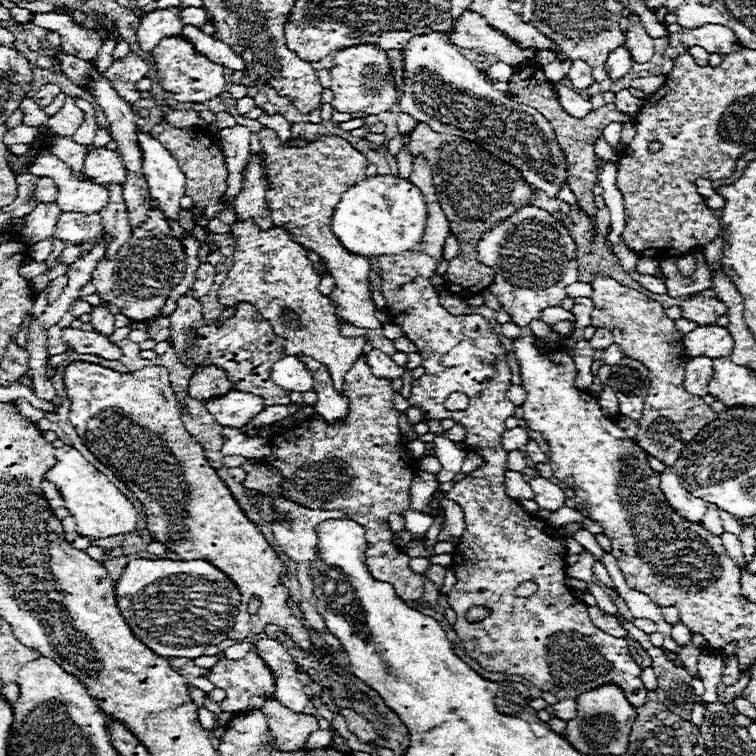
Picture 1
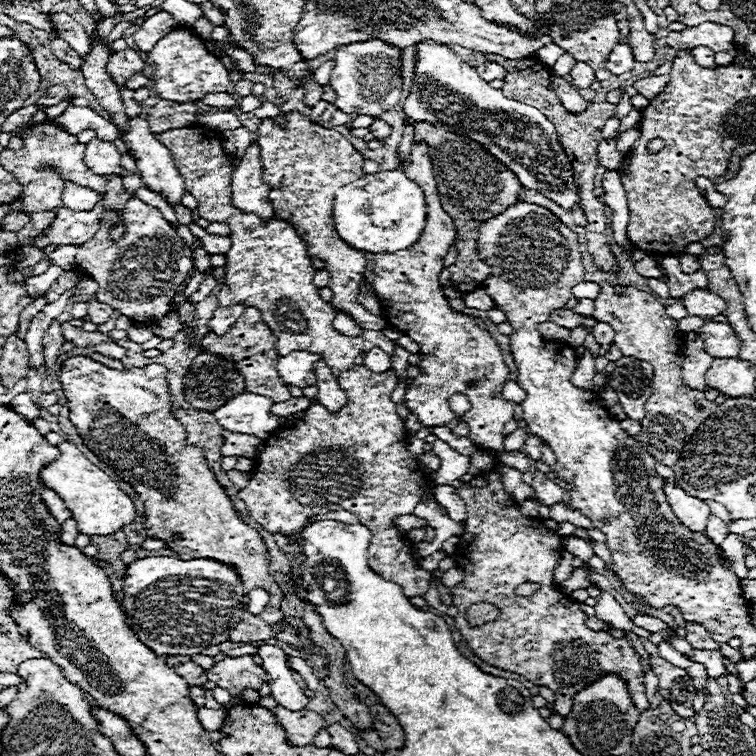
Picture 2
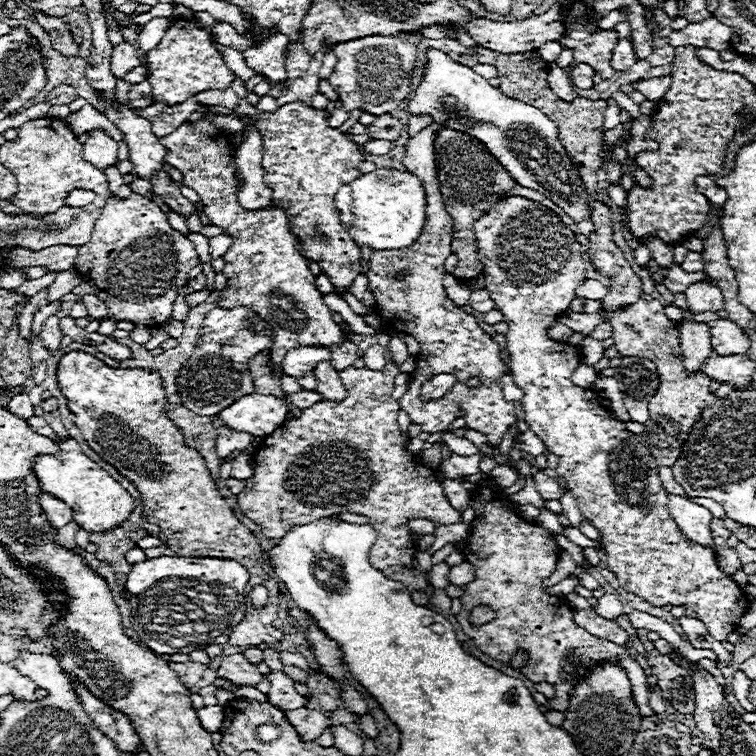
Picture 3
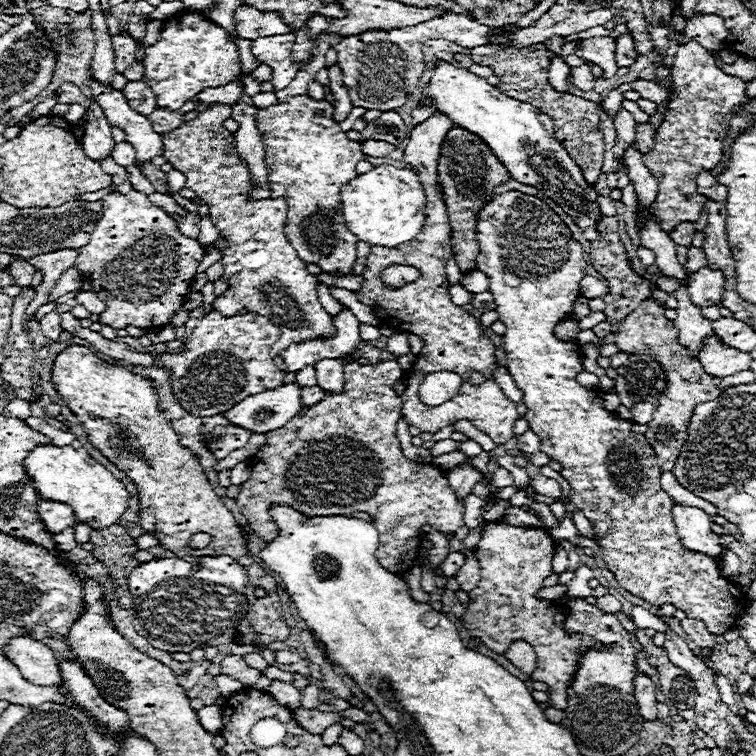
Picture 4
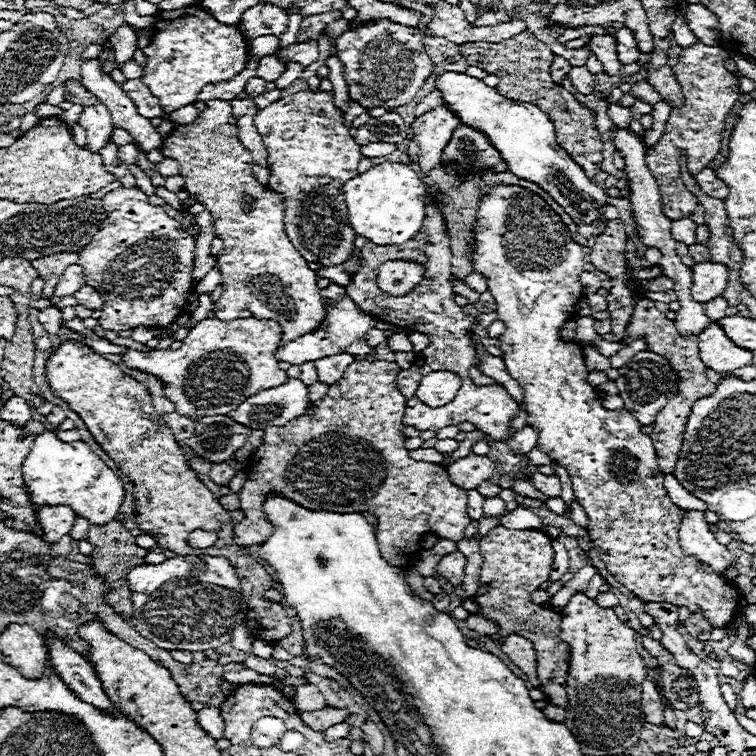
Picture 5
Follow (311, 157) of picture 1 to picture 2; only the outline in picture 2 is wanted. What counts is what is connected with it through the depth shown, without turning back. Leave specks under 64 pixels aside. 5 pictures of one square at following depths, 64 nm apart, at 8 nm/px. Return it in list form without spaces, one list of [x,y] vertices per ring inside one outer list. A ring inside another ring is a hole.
[[[302,112],[282,114],[286,126],[274,124],[272,118],[264,118],[258,128],[258,144],[262,148],[262,166],[264,166],[264,182],[268,186],[278,186],[270,190],[274,214],[290,222],[296,234],[304,240],[306,252],[310,258],[318,258],[324,262],[324,268],[330,272],[330,290],[334,292],[332,304],[338,310],[346,310],[354,316],[354,320],[364,330],[380,330],[384,320],[366,312],[358,302],[358,286],[364,278],[364,270],[368,260],[364,254],[350,244],[346,244],[336,234],[334,224],[334,196],[340,186],[364,176],[362,154],[338,132],[318,126],[314,120],[304,116]],[[288,128],[292,132],[288,132]]]

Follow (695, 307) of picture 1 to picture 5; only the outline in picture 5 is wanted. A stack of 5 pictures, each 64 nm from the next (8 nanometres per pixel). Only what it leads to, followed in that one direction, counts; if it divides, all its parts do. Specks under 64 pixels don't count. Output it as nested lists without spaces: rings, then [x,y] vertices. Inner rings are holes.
[[[700,262],[692,266],[692,298],[696,302],[708,302],[722,296],[728,284],[728,266],[716,262]]]

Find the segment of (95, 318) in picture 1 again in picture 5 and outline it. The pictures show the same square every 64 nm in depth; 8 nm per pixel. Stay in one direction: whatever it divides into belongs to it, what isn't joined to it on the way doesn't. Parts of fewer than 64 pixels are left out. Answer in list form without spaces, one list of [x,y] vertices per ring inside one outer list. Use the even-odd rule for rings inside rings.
[[[82,286],[80,290],[76,290],[74,298],[78,300],[78,304],[84,304],[84,306],[90,308],[90,310],[100,310],[100,308],[104,306],[100,294],[98,294],[92,286]]]

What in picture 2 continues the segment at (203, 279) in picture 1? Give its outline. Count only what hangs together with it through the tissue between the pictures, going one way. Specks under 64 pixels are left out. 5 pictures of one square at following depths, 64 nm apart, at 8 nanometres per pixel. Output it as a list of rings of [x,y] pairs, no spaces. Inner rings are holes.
[[[196,238],[196,242],[198,242],[198,248],[196,248],[196,252],[194,252],[194,260],[196,260],[194,270],[196,270],[196,272],[206,274],[206,270],[208,270],[208,268],[212,268],[212,264],[210,264],[210,254],[206,252],[206,248],[204,248],[202,240],[198,240],[198,238]],[[206,274],[206,280],[200,284],[200,288],[190,296],[190,302],[194,302],[194,304],[198,304],[200,300],[204,300],[212,290],[216,288],[216,280],[210,276],[210,274]]]

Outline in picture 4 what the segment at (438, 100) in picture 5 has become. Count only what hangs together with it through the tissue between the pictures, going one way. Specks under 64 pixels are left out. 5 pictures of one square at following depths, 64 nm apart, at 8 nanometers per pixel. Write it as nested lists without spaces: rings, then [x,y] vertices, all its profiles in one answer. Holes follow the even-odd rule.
[[[417,106],[413,110],[412,125],[416,126],[416,124],[420,124],[420,122],[423,122],[424,120],[428,119],[435,112],[436,112],[436,109],[434,107]]]

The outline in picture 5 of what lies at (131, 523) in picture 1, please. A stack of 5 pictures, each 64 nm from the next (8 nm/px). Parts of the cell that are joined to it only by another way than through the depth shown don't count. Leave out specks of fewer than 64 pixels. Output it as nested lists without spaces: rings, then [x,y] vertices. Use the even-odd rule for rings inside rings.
[[[52,430],[42,432],[36,440],[34,446],[28,454],[28,458],[24,460],[24,486],[28,490],[28,494],[32,496],[34,504],[44,504],[44,506],[70,506],[78,516],[86,518],[90,524],[108,524],[112,520],[116,520],[118,508],[124,500],[124,490],[122,490],[122,482],[118,480],[118,476],[100,460],[100,456],[96,456],[90,446],[82,440],[78,442],[62,442]]]

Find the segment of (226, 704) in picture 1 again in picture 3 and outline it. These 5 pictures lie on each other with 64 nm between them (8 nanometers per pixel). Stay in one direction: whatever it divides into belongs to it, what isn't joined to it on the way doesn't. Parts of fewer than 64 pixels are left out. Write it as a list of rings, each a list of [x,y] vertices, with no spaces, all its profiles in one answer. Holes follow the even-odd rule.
[[[244,654],[226,656],[220,664],[220,668],[216,670],[216,676],[226,678],[238,686],[256,686],[264,678],[260,674],[260,670],[244,658]]]

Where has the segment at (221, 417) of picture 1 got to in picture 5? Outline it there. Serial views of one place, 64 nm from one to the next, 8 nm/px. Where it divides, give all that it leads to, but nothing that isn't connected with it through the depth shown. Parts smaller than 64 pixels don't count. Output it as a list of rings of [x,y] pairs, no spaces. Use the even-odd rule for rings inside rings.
[[[288,378],[288,382],[276,388],[266,388],[250,396],[230,412],[230,418],[250,430],[266,430],[268,426],[284,426],[286,422],[304,416],[310,406],[308,386],[298,378]]]

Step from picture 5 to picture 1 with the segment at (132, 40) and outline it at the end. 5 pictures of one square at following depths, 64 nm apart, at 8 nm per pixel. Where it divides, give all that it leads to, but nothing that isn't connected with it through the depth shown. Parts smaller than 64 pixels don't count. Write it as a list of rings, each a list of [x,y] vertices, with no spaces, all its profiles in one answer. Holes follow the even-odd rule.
[[[130,52],[126,58],[118,58],[112,62],[112,66],[104,72],[104,76],[112,82],[114,90],[120,94],[120,98],[124,98],[126,102],[136,102],[140,100],[140,92],[134,88],[134,84],[144,78],[148,74],[148,64],[136,56],[134,52]]]

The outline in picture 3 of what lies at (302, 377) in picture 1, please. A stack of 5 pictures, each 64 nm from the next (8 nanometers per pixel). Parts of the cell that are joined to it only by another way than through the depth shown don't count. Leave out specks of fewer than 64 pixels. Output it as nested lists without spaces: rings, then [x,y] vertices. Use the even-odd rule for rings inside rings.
[[[292,348],[286,352],[282,360],[282,374],[286,376],[302,376],[316,368],[316,362],[330,360],[332,352],[328,348]]]

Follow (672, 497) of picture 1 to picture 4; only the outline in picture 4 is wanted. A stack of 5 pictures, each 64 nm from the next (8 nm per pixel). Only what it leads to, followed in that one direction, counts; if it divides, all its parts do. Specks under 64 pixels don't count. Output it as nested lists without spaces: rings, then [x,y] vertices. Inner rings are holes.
[[[674,504],[672,514],[676,518],[678,536],[684,548],[692,552],[702,552],[720,564],[724,550],[718,542],[718,536],[710,530],[710,516],[700,508],[680,504]]]

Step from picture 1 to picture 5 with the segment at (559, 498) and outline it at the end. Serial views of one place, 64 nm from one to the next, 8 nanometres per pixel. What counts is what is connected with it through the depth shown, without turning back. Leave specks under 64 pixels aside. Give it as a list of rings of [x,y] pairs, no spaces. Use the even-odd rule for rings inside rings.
[[[536,472],[536,474],[532,474],[530,480],[532,480],[534,488],[538,488],[548,498],[558,498],[560,492],[562,492],[562,482],[560,482],[560,478],[556,474],[546,476],[546,474]]]

